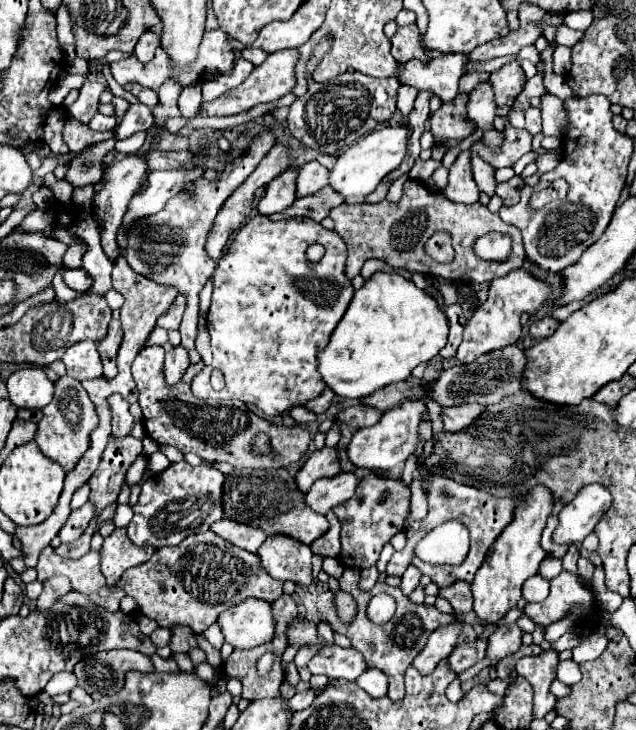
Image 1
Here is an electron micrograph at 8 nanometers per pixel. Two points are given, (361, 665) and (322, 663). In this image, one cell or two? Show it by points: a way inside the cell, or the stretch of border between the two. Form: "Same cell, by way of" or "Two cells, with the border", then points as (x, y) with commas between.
Same cell, by way of (349, 672)

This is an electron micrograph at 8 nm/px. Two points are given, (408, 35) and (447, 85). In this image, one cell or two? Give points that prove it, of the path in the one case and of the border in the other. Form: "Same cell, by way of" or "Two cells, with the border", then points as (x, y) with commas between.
Two cells, with the border (398, 63), (410, 63), (411, 60), (416, 59), (420, 60), (421, 62), (428, 63), (430, 58)

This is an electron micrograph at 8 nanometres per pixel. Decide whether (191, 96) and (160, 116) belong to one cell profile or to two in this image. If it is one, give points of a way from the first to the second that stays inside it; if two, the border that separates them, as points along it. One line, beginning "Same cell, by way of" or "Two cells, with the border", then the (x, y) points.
Two cells, with the border (180, 115), (180, 110), (177, 106), (177, 100), (179, 99), (179, 94), (181, 93), (182, 88)

